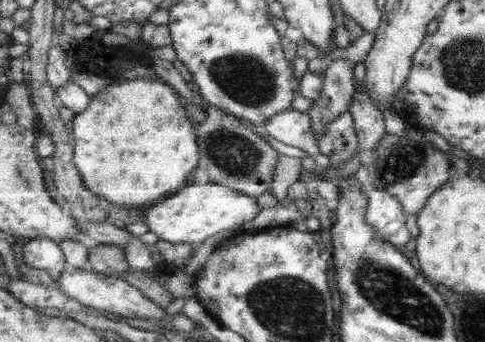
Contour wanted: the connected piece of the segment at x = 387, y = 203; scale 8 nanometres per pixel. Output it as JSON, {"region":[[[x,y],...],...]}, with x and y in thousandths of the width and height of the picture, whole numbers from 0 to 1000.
{"region":[[[771,544],[755,556],[759,611],[755,643],[796,708],[812,713],[827,731],[849,696],[839,658],[839,629],[833,599],[816,570],[808,570]]]}

